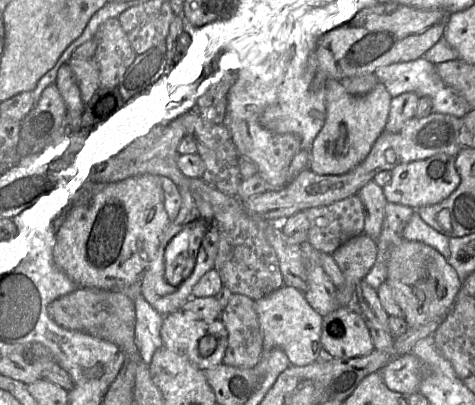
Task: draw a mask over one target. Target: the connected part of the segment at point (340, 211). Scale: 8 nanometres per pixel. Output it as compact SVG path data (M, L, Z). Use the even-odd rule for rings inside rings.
M357 194L304 212L309 221L307 241L320 252L332 254L348 239L364 233L364 208Z

